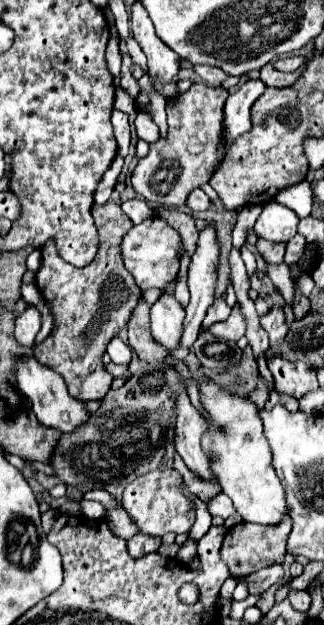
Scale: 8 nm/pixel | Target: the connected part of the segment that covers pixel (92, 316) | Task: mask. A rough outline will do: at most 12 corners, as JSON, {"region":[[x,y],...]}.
{"region":[[94,204],[93,262],[41,248],[55,328],[33,354],[77,400],[103,400],[101,358],[141,290],[121,260],[131,218]]}

